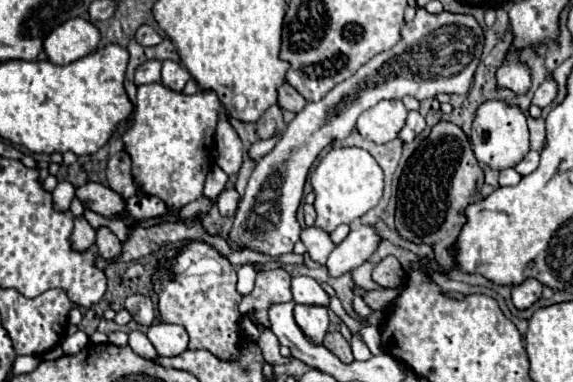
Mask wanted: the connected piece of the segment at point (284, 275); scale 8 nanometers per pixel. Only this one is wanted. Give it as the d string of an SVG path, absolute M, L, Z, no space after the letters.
M283 269L259 271L253 293L243 297L243 301L241 301L241 313L249 313L251 309L257 309L257 321L261 321L263 325L269 327L267 307L271 303L291 301L289 283L291 283L291 275Z

